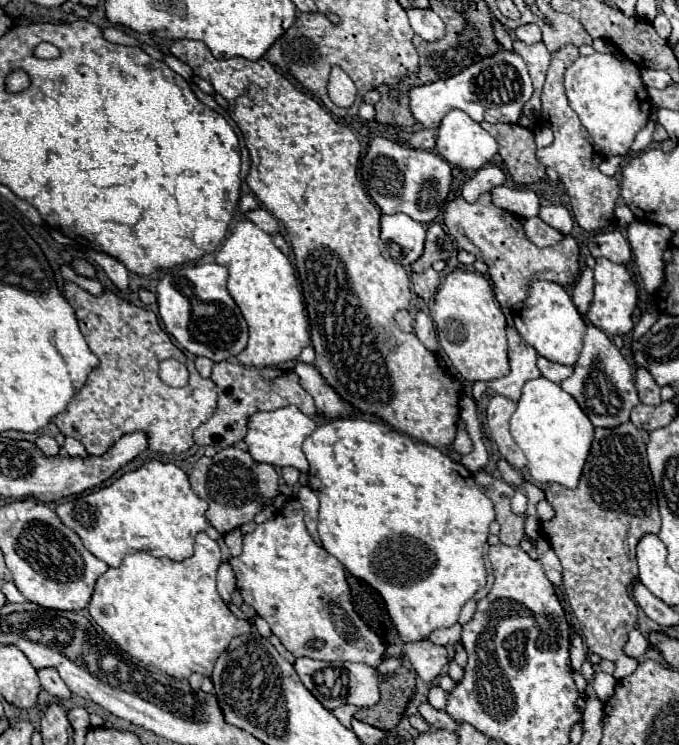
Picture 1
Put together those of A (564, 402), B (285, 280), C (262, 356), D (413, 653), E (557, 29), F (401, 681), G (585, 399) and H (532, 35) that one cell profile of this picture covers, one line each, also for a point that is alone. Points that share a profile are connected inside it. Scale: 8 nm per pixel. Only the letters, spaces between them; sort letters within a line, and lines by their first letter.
A
B C
D
E
F
G
H

